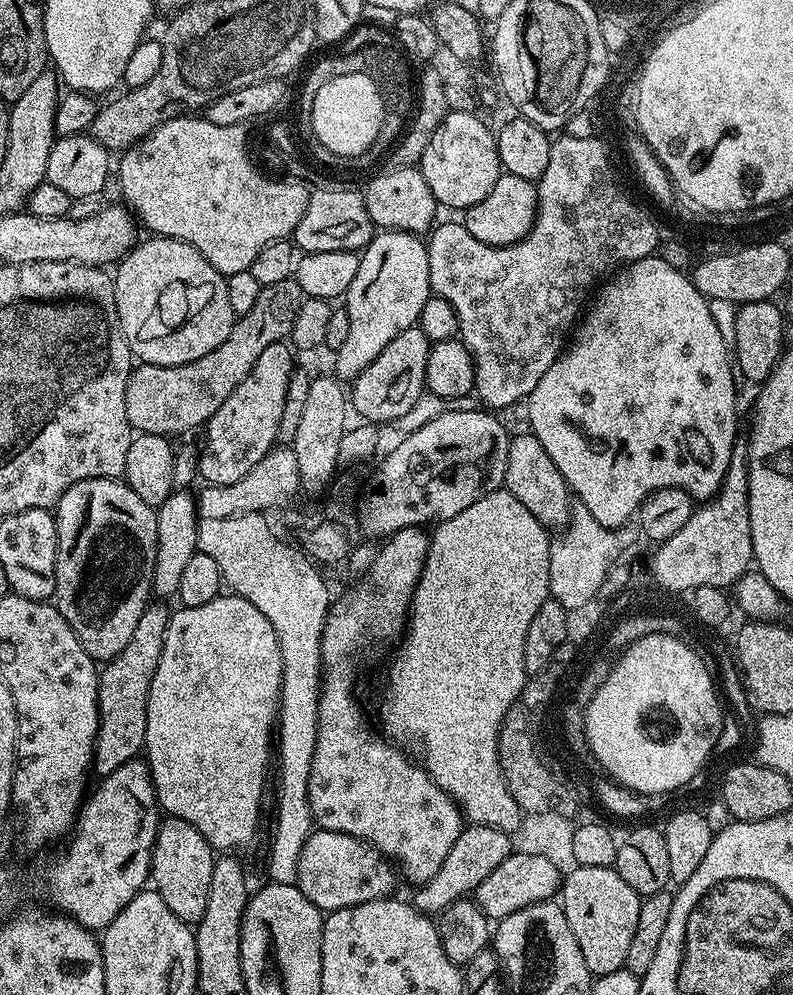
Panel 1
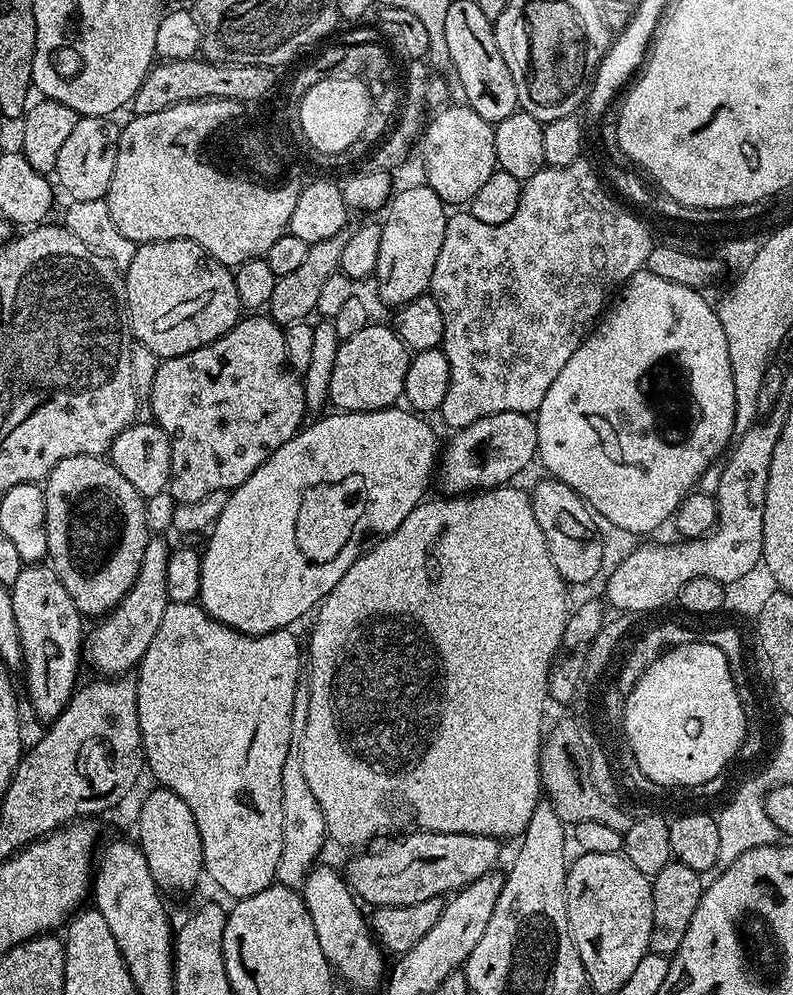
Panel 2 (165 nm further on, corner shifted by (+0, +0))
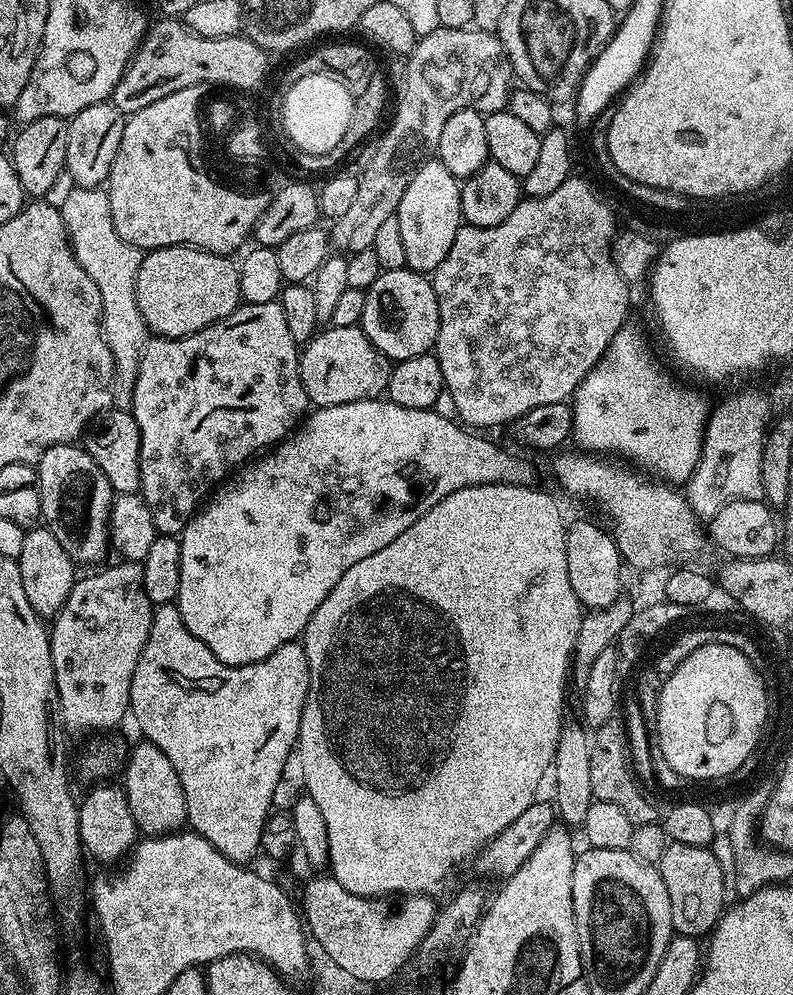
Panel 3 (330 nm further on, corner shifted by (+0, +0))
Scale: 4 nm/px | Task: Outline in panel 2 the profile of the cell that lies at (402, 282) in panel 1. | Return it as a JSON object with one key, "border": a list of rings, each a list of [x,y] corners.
{"border":[[[427,183],[417,188],[404,188],[391,197],[387,205],[388,221],[382,224],[382,243],[378,246],[378,262],[374,273],[376,292],[384,304],[399,306],[429,291],[434,274],[434,262],[438,262],[438,250],[442,250],[442,238],[446,234],[449,209],[434,194]]]}

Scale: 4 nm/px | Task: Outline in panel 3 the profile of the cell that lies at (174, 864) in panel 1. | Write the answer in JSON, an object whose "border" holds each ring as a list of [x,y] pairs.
{"border":[[[147,742],[139,743],[131,745],[130,755],[122,769],[122,787],[136,827],[145,837],[166,836],[169,832],[181,831],[188,818],[182,782],[178,782],[178,774],[174,766],[170,766],[170,758],[166,758],[166,754],[158,750],[158,746]]]}

